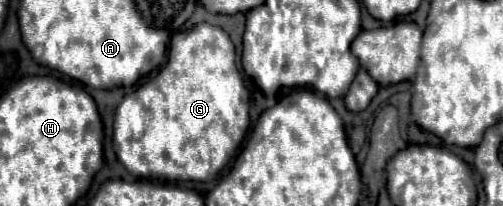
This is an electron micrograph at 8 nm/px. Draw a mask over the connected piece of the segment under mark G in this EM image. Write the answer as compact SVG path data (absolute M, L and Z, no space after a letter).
M196 24L170 40L164 68L136 92L128 94L114 116L114 148L124 168L138 178L150 180L214 180L240 146L248 126L250 104L242 74L236 68L236 50L230 36L212 24Z

